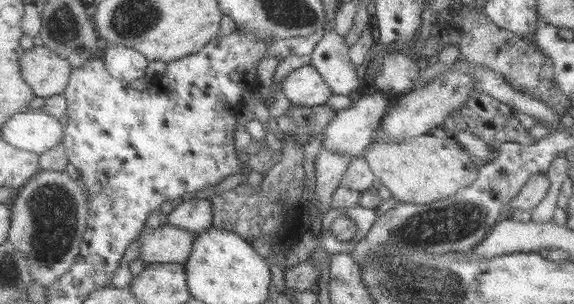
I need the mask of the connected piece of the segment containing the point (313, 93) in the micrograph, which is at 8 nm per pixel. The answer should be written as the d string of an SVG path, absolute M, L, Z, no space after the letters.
M311 64L287 74L281 86L291 105L297 106L315 107L326 104L334 93L321 73Z

